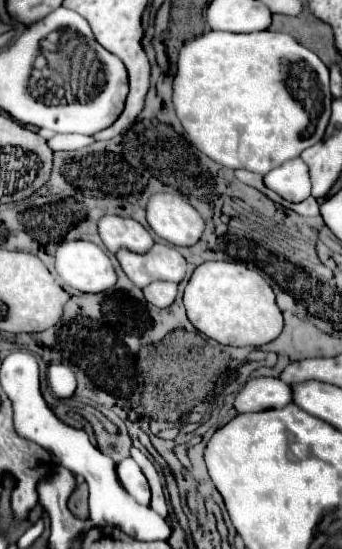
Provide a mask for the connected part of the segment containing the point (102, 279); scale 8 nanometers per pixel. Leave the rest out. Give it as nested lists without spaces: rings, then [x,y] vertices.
[[[62,241],[56,249],[56,271],[70,287],[84,293],[104,293],[118,281],[110,257],[90,241]]]

